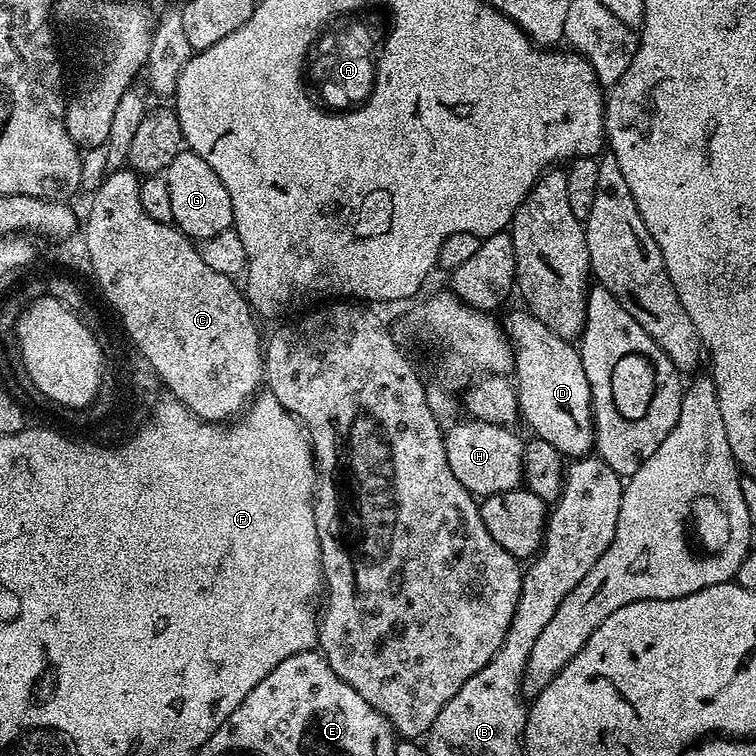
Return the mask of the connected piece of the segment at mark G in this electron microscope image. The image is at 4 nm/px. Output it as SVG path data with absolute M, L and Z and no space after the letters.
M185 150L170 162L166 179L170 186L170 207L174 210L172 224L179 228L189 240L199 242L214 238L214 234L222 234L222 230L232 227L232 207L230 194L226 194L226 186L222 186L222 178L210 170L210 165L198 154Z

